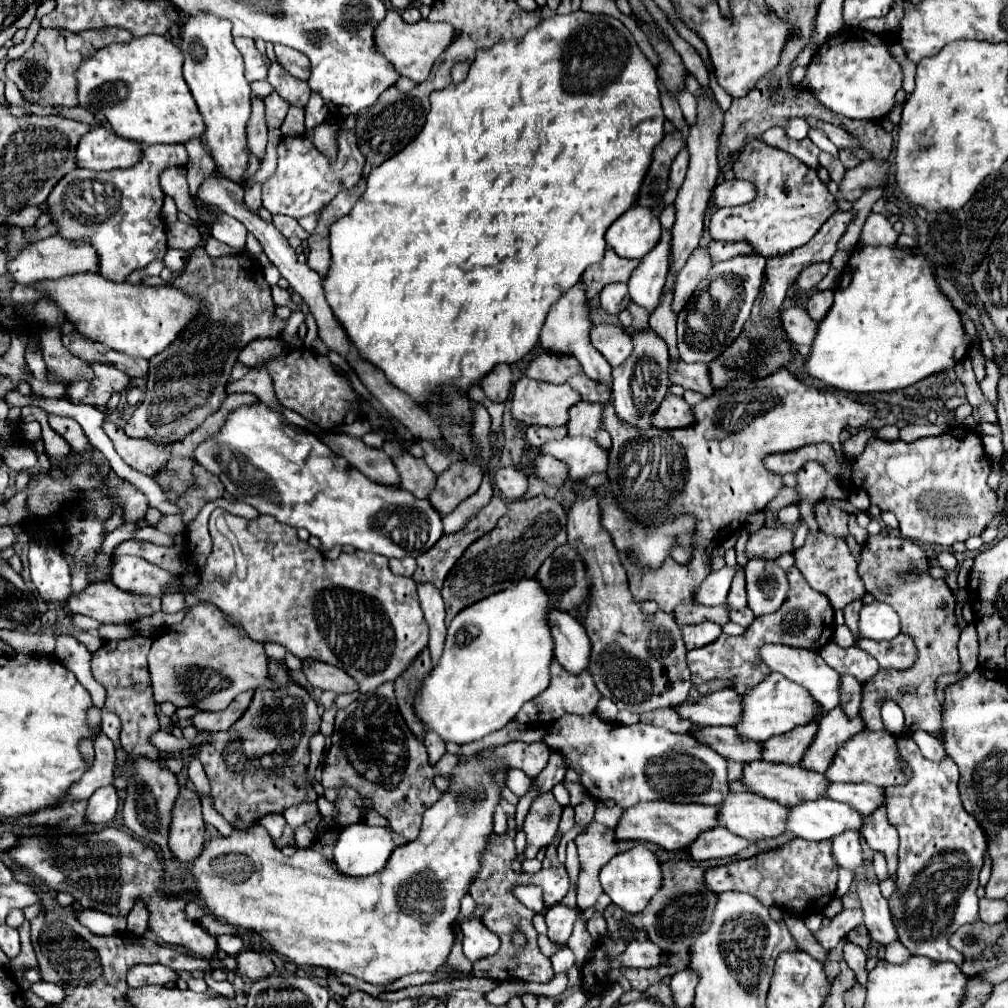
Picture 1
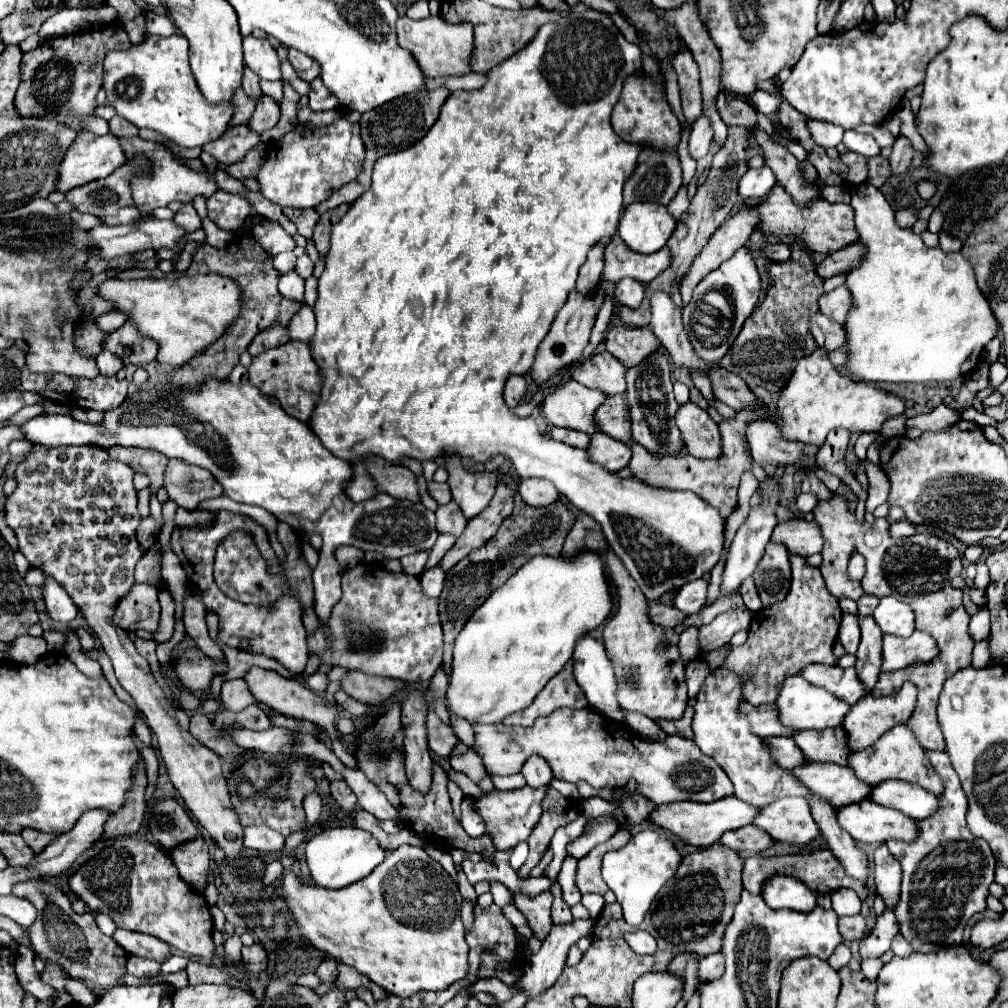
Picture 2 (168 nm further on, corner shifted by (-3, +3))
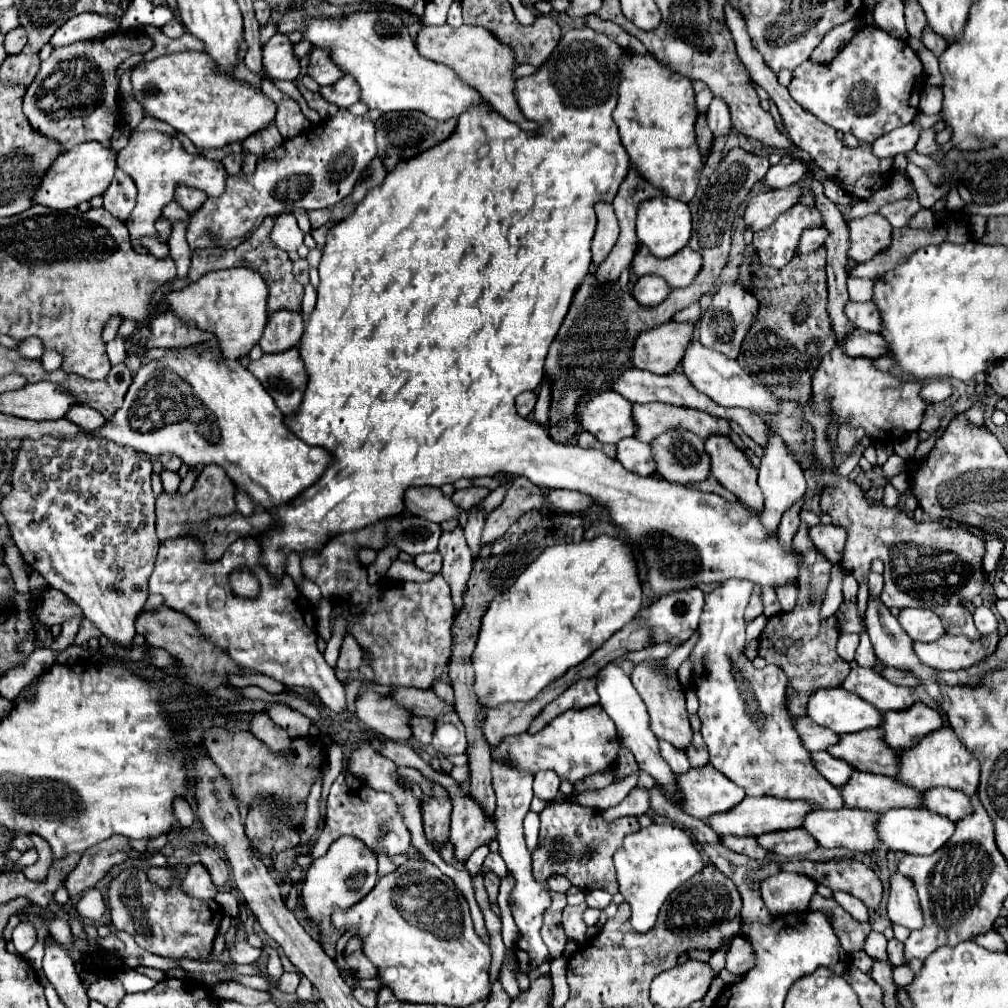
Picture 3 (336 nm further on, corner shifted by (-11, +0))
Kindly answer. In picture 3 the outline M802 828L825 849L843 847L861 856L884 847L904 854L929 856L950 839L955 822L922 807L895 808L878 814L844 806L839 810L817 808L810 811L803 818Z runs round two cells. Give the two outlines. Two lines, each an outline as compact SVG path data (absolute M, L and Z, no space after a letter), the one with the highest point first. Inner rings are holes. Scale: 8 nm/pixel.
M847 806L839 810L824 810L817 808L805 814L802 828L805 829L806 833L811 834L818 846L824 847L825 849L843 847L843 849L849 849L861 856L862 854L872 853L883 847L882 843L879 842L875 829L877 818L879 818L878 813L850 809Z
M922 807L895 808L879 813L875 829L884 848L914 856L929 856L950 839L955 830L955 822Z

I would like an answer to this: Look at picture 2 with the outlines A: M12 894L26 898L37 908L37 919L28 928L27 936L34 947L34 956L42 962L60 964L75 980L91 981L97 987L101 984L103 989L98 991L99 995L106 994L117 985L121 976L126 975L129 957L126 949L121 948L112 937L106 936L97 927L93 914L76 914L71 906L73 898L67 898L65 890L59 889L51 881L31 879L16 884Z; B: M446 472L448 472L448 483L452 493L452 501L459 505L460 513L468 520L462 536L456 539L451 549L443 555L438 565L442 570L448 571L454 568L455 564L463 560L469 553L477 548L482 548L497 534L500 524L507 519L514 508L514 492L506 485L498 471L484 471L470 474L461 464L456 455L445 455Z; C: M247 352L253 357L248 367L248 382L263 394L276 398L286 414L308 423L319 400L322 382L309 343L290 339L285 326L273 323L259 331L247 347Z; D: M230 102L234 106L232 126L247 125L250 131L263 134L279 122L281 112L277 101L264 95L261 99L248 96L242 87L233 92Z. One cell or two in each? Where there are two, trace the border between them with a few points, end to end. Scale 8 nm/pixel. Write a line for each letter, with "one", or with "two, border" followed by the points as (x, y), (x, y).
A: one
B: two, border (501, 480), (497, 484), (490, 502), (468, 521)
C: two, border (290, 339), (282, 344), (261, 351), (253, 357)
D: two, border (259, 99), (251, 112), (247, 124)

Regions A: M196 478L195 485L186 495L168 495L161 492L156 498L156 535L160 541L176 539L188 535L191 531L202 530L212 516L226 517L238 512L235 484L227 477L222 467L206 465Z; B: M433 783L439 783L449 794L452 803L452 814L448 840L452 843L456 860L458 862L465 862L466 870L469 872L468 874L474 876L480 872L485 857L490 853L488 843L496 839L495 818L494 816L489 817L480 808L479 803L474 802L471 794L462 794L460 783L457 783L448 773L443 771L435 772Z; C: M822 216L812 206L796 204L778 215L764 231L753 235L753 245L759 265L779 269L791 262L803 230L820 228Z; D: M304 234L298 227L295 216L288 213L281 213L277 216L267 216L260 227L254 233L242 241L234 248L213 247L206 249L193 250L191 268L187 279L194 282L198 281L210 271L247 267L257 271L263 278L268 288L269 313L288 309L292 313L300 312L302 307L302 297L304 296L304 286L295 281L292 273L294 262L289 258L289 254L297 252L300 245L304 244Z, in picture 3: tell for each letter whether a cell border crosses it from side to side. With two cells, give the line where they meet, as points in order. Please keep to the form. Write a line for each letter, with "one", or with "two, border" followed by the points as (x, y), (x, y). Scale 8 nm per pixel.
A: one
B: two, border (487, 844), (483, 842), (466, 859), (466, 862)
C: one
D: two, border (275, 216), (269, 233), (270, 240), (280, 250), (288, 254)

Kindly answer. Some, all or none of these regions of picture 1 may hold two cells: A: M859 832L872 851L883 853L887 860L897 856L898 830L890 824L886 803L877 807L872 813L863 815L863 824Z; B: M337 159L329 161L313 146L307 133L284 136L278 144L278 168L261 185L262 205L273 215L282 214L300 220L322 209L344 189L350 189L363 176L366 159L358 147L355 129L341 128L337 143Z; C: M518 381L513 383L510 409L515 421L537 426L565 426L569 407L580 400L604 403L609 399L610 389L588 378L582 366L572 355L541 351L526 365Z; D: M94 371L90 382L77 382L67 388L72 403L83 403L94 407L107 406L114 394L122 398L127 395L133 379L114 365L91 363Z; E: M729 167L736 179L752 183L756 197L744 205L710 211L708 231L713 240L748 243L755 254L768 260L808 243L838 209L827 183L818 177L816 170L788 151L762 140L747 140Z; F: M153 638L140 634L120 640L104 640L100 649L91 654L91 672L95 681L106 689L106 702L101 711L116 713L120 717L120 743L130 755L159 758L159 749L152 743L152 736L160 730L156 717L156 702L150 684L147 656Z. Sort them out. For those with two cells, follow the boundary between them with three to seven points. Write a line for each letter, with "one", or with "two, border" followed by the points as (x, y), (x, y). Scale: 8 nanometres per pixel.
A: one
B: one
C: two, border (520, 375), (522, 374), (545, 382), (567, 383), (581, 399)
D: one
E: one
F: one

